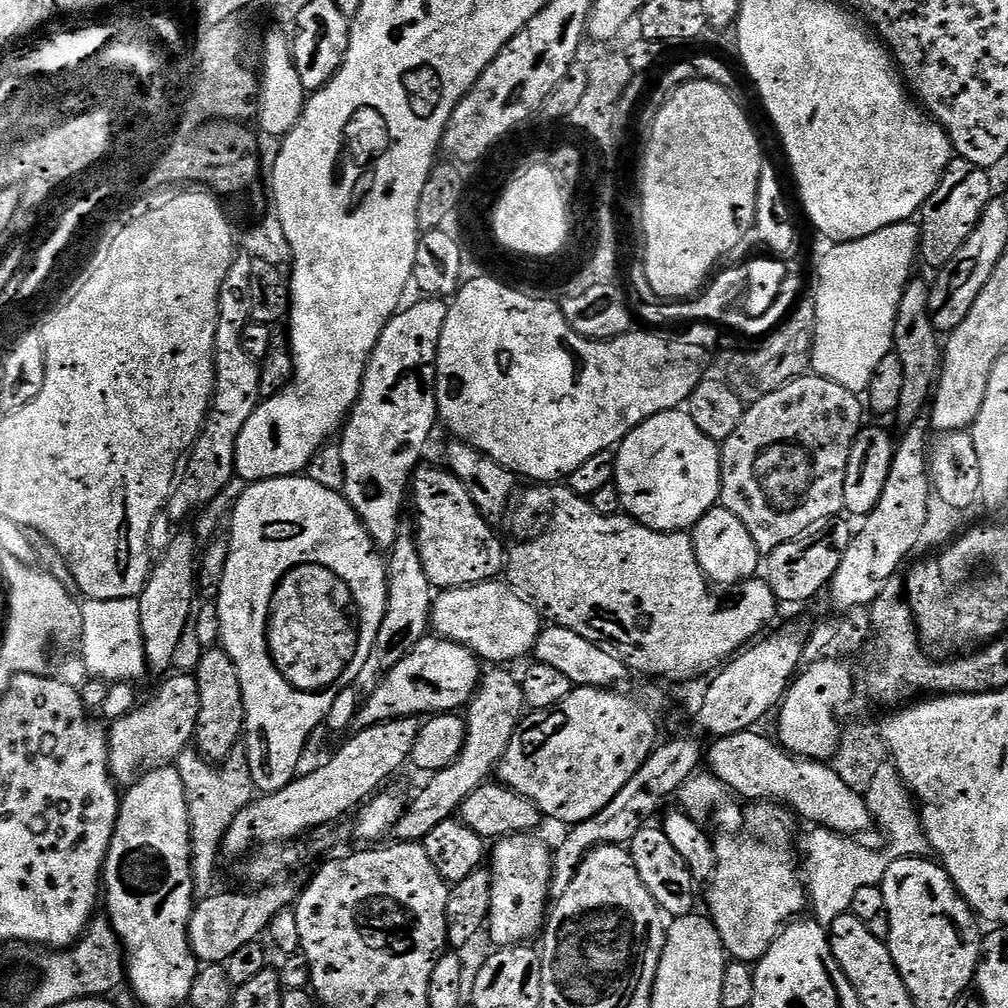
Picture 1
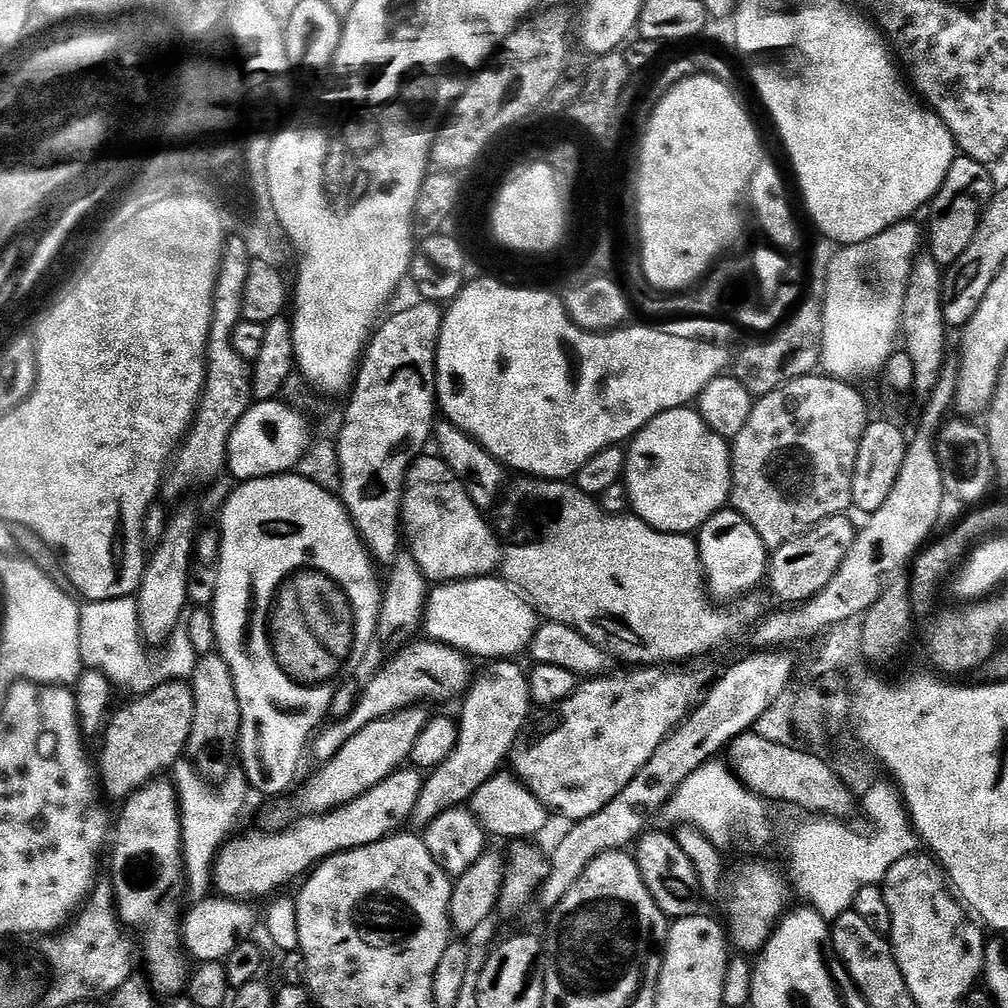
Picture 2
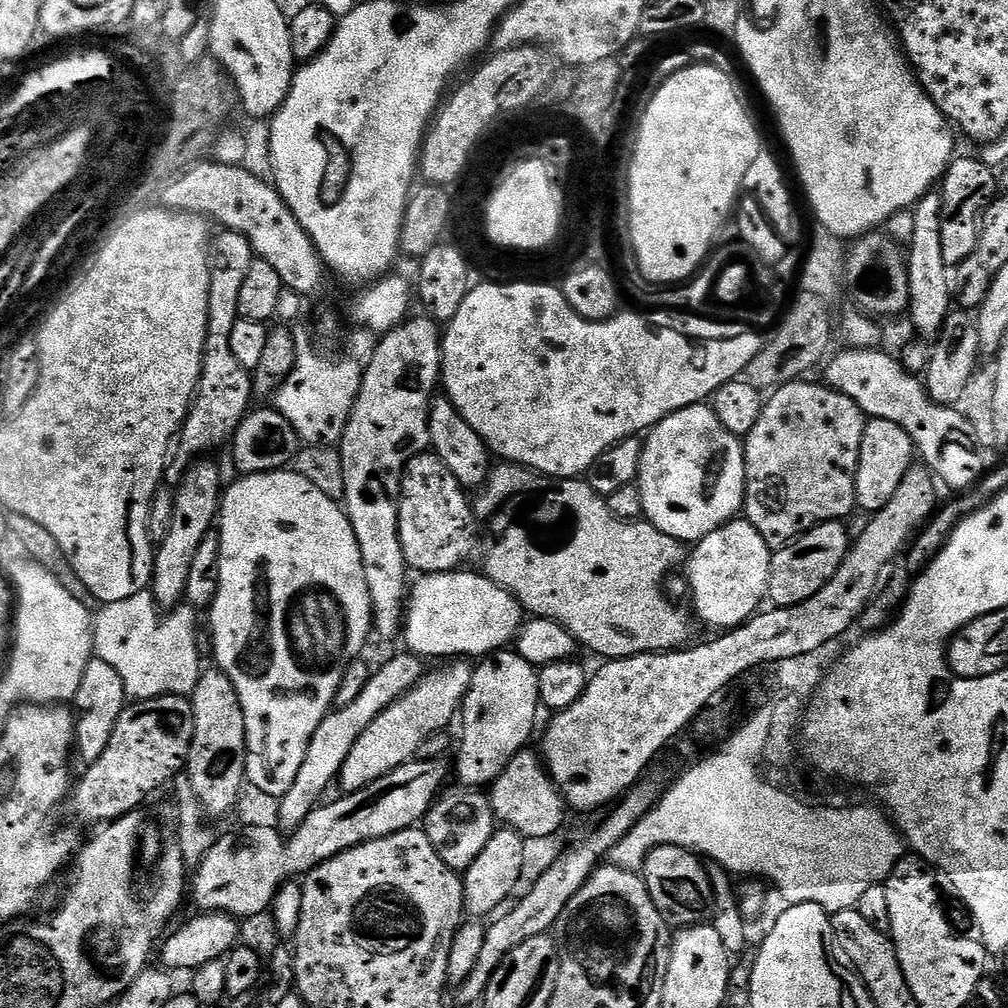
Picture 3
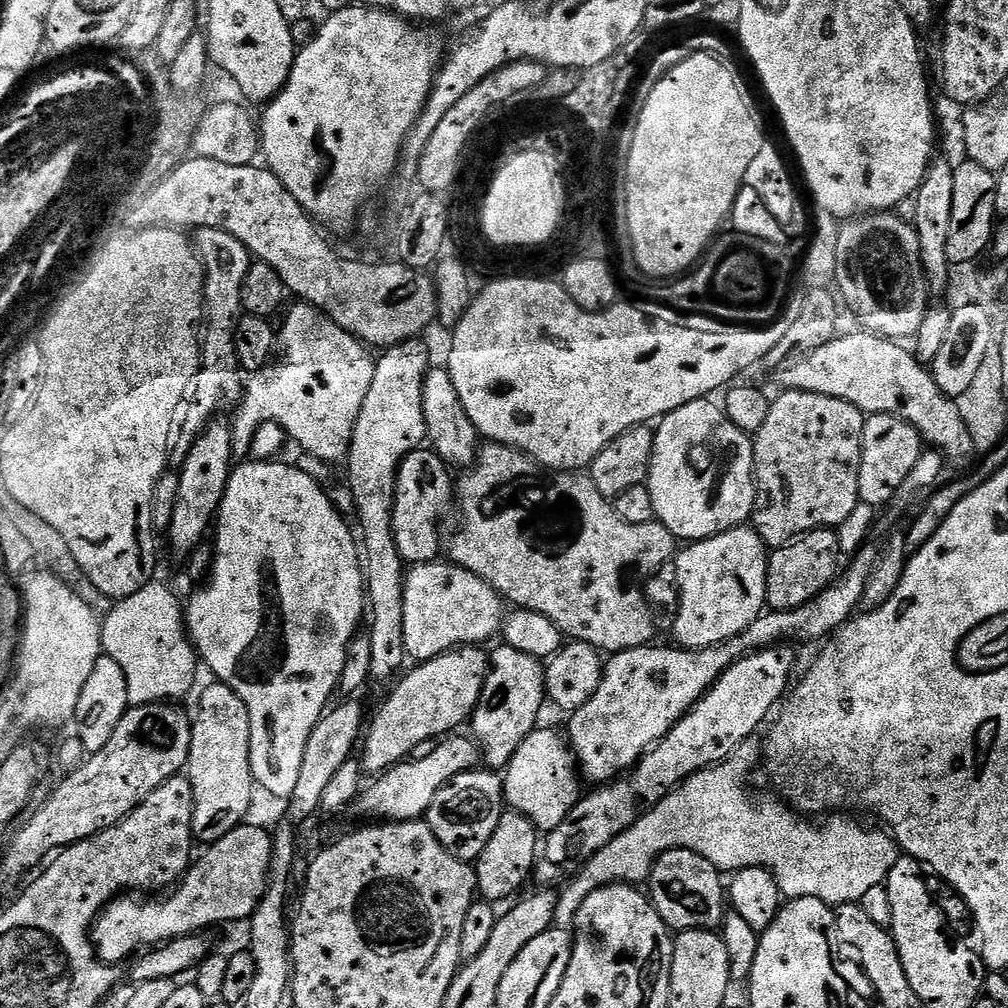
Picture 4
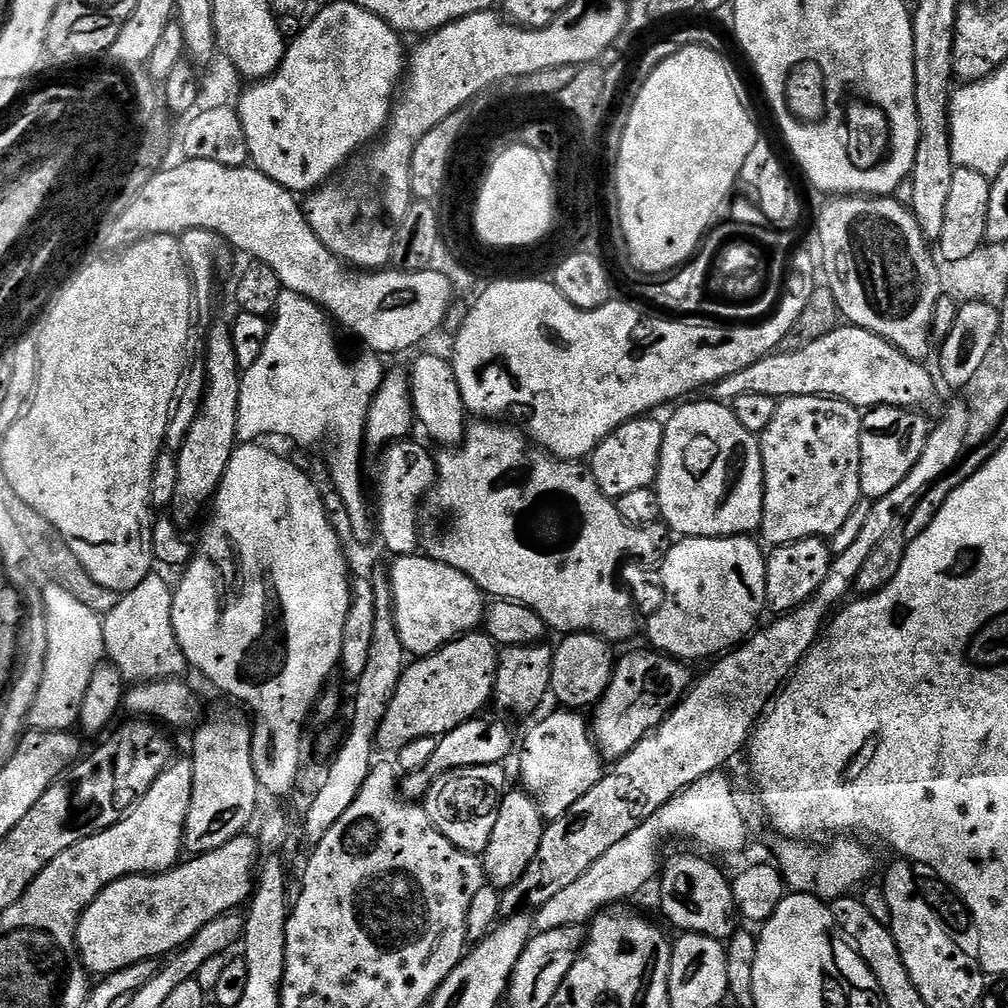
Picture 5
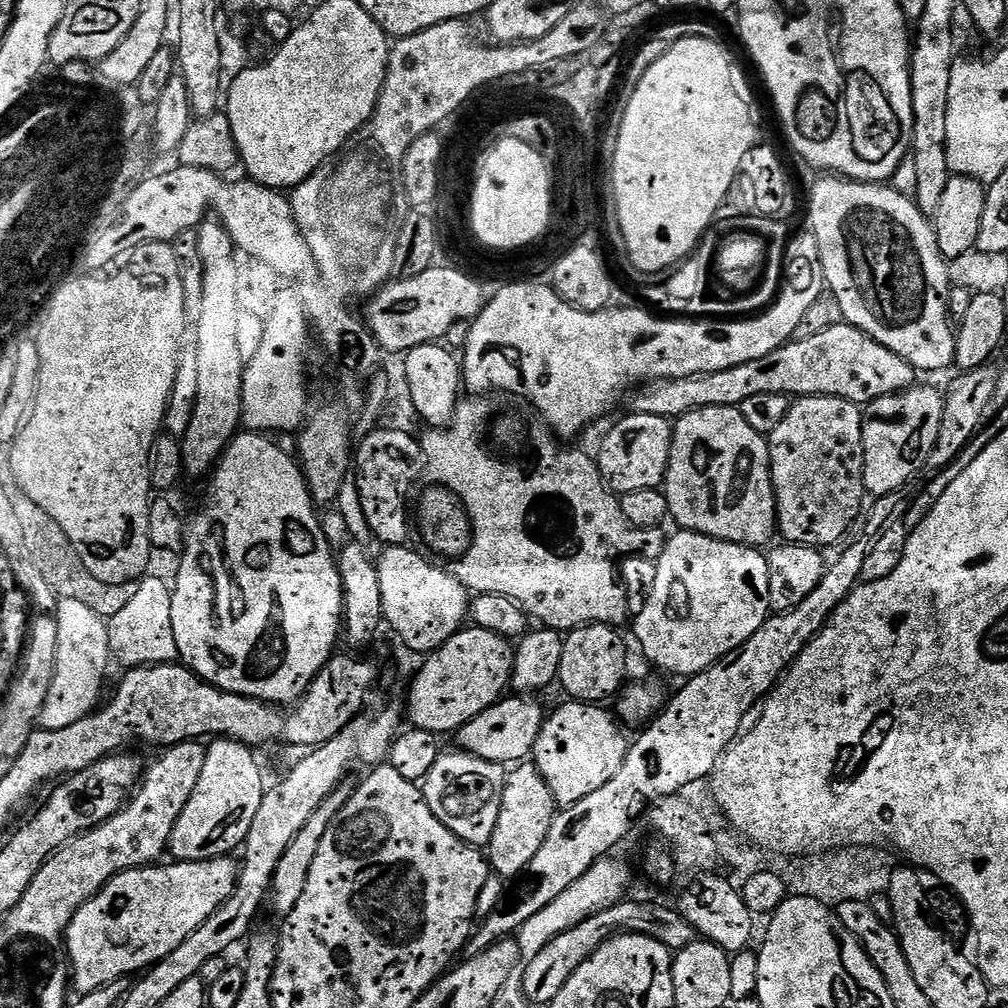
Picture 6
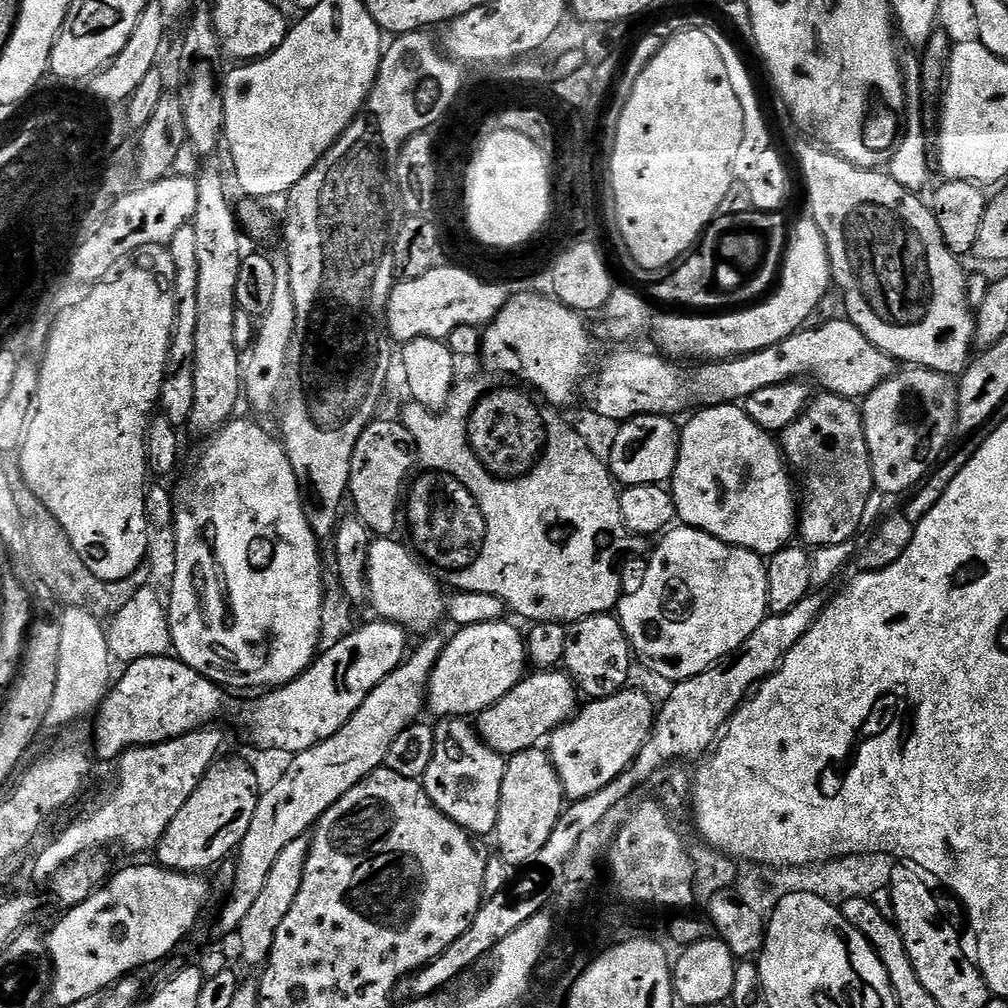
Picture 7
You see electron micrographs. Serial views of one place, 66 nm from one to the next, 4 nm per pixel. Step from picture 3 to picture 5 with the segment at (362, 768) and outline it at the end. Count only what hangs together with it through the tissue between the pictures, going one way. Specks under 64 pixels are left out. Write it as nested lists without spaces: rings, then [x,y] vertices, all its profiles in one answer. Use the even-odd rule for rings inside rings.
[[[465,634],[448,644],[444,648],[439,648],[438,651],[432,653],[431,656],[422,656],[413,659],[411,663],[407,665],[402,674],[402,682],[398,682],[398,690],[394,694],[394,698],[390,702],[390,710],[386,710],[386,718],[382,718],[382,726],[378,730],[376,735],[376,743],[381,749],[384,748],[386,751],[391,752],[391,754],[396,754],[399,752],[400,748],[406,746],[407,743],[414,742],[418,739],[435,737],[439,738],[445,736],[450,730],[454,730],[458,726],[462,726],[468,720],[475,720],[481,715],[480,712],[484,707],[487,706],[488,700],[493,699],[492,691],[496,685],[496,667],[500,664],[500,652],[498,651],[498,646],[489,638],[486,634]]]

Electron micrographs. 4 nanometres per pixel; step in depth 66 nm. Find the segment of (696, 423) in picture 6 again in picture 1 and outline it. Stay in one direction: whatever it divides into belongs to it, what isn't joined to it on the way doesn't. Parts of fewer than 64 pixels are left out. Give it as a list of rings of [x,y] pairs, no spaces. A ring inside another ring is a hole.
[[[677,410],[674,412],[663,412],[654,414],[654,418],[646,418],[625,440],[615,449],[616,454],[616,479],[614,481],[618,494],[620,495],[620,507],[627,515],[636,520],[639,524],[644,524],[650,530],[659,532],[682,532],[696,527],[696,523],[701,520],[710,509],[717,507],[720,499],[720,449],[721,445],[715,440],[711,440],[694,422],[688,417],[687,411]]]

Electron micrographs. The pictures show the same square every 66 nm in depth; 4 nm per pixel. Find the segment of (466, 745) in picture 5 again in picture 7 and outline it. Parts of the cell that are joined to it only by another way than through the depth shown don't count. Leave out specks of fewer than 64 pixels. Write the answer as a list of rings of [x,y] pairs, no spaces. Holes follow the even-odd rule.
[[[536,670],[533,673],[533,676],[532,673],[525,675],[520,684],[510,690],[510,694],[503,696],[493,708],[486,709],[478,717],[481,738],[505,758],[543,745],[561,724],[572,719],[578,711],[578,689],[567,671]]]

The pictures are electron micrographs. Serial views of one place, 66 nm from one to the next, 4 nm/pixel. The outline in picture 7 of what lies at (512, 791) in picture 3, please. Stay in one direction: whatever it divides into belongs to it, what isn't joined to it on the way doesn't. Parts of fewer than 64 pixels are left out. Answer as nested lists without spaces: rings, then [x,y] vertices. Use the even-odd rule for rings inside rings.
[[[629,686],[623,692],[601,700],[589,699],[587,703],[585,708],[583,705],[572,719],[561,724],[550,737],[552,764],[560,774],[565,797],[572,802],[585,800],[590,794],[598,794],[598,790],[610,786],[610,782],[618,779],[636,761],[636,755],[652,737],[652,730],[656,727],[658,719],[658,704],[646,693],[639,692],[635,686]]]

